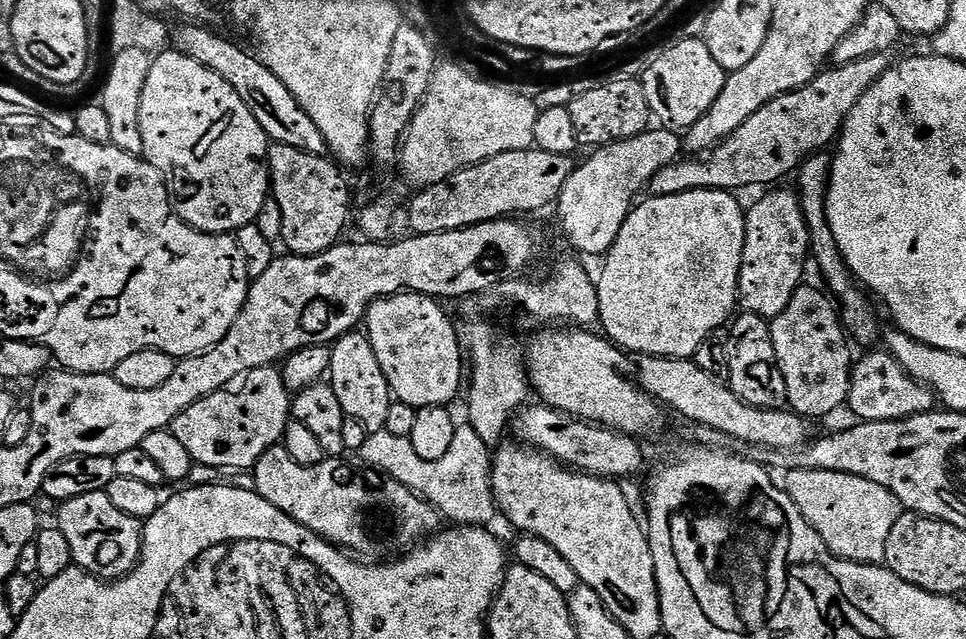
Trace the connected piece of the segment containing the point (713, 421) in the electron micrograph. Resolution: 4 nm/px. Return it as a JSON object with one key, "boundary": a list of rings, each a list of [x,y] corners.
{"boundary":[[[637,355],[632,364],[636,371],[635,383],[646,395],[659,402],[665,409],[673,408],[685,421],[702,422],[702,426],[711,426],[730,434],[734,441],[757,444],[759,448],[793,448],[809,439],[810,432],[805,417],[791,410],[779,408],[755,408],[743,404],[727,383],[715,380],[712,372],[702,370],[695,359],[675,360],[669,356]]]}

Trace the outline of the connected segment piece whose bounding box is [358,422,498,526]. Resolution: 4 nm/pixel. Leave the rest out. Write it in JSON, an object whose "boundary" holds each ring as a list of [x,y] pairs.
{"boundary":[[[469,423],[459,425],[450,445],[450,454],[438,458],[438,462],[426,462],[418,458],[408,438],[398,438],[389,432],[370,432],[362,450],[358,453],[361,465],[367,466],[381,476],[402,482],[421,500],[428,501],[445,521],[456,526],[488,526],[498,516],[495,500],[490,487],[490,447],[478,438]]]}

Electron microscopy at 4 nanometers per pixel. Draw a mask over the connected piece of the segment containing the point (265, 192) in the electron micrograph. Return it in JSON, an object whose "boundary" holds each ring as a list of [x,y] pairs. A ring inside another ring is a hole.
{"boundary":[[[165,50],[153,59],[150,74],[146,74],[138,119],[142,125],[143,159],[164,175],[164,182],[175,200],[174,211],[185,224],[207,234],[235,234],[242,226],[256,222],[262,206],[270,198],[270,141],[262,126],[258,126],[258,118],[250,114],[250,106],[234,94],[230,82],[218,78],[214,70],[206,70],[202,62],[186,58],[186,54]]]}

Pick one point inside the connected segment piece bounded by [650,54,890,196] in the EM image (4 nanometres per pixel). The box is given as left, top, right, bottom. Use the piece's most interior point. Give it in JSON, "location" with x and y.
{"location":[778,138]}

